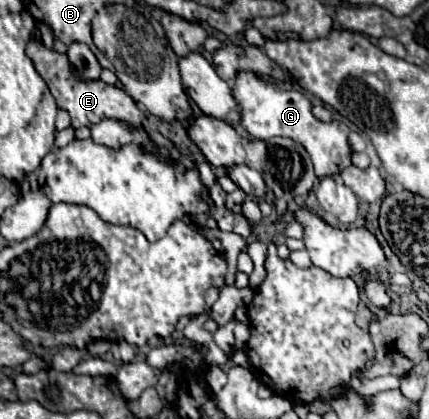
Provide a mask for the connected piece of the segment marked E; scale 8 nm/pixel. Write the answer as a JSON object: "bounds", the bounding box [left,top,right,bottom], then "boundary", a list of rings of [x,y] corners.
{"bounds":[27,39,143,127],"boundary":[[[31,39],[27,45],[27,57],[33,61],[37,73],[45,79],[45,83],[49,85],[51,95],[57,101],[59,109],[65,109],[71,115],[71,127],[91,127],[95,123],[99,123],[101,119],[113,117],[113,119],[125,119],[125,123],[137,123],[137,127],[141,127],[143,123],[143,113],[137,109],[135,101],[129,99],[129,95],[125,95],[123,89],[115,87],[115,85],[107,85],[99,79],[95,81],[83,81],[77,79],[71,71],[71,63],[67,59],[65,53],[57,53],[53,49],[47,49],[41,41]]]}

